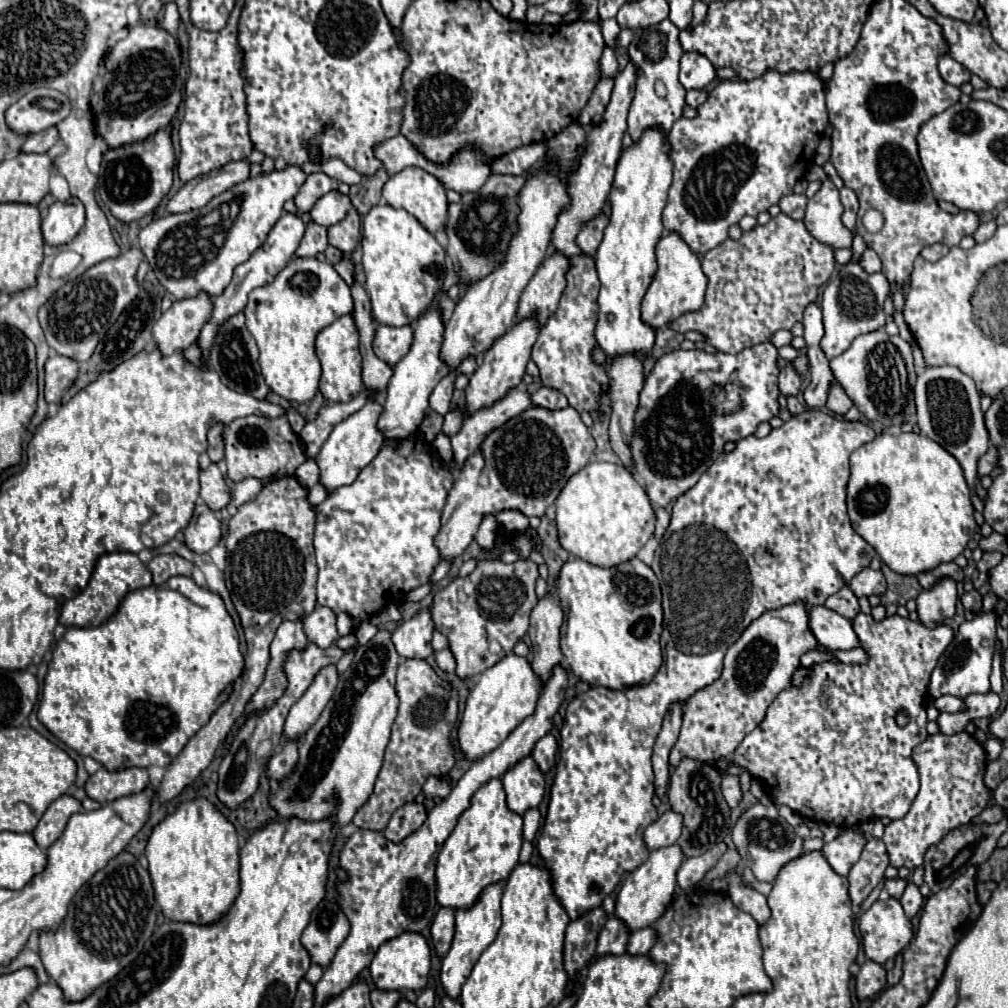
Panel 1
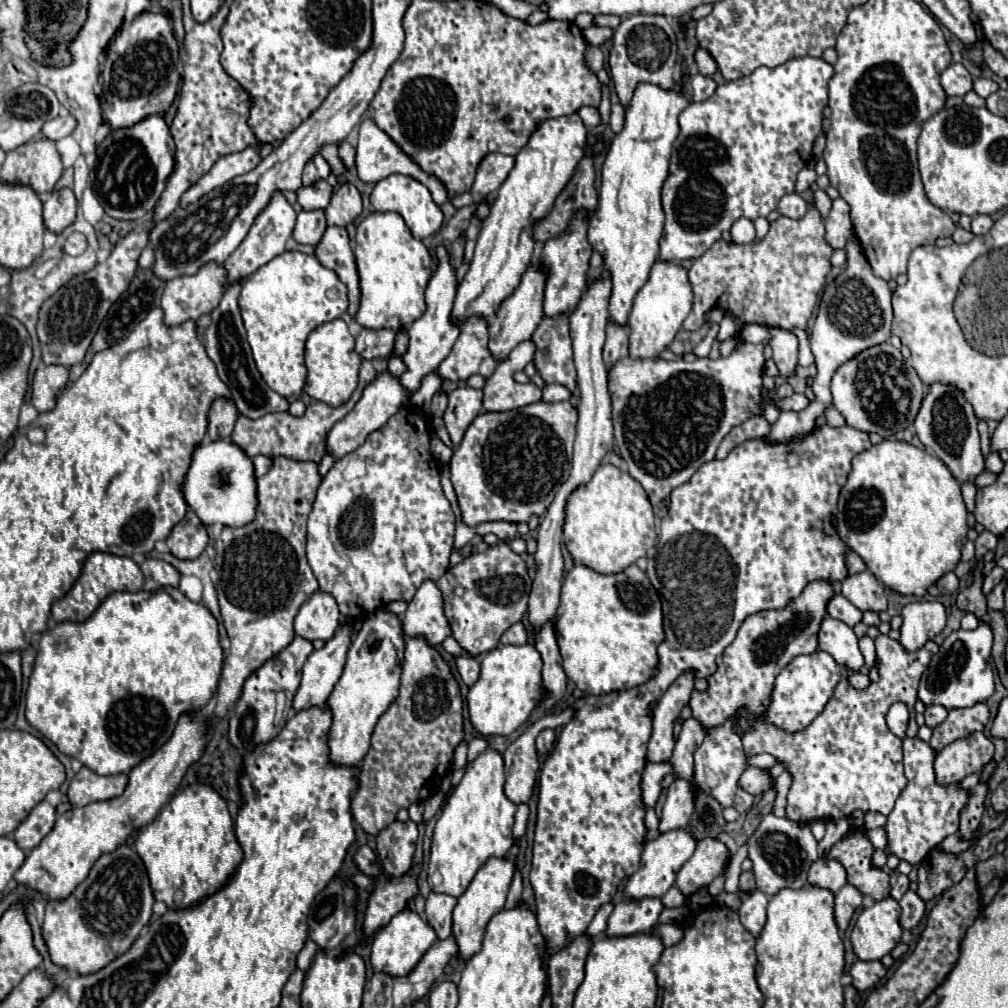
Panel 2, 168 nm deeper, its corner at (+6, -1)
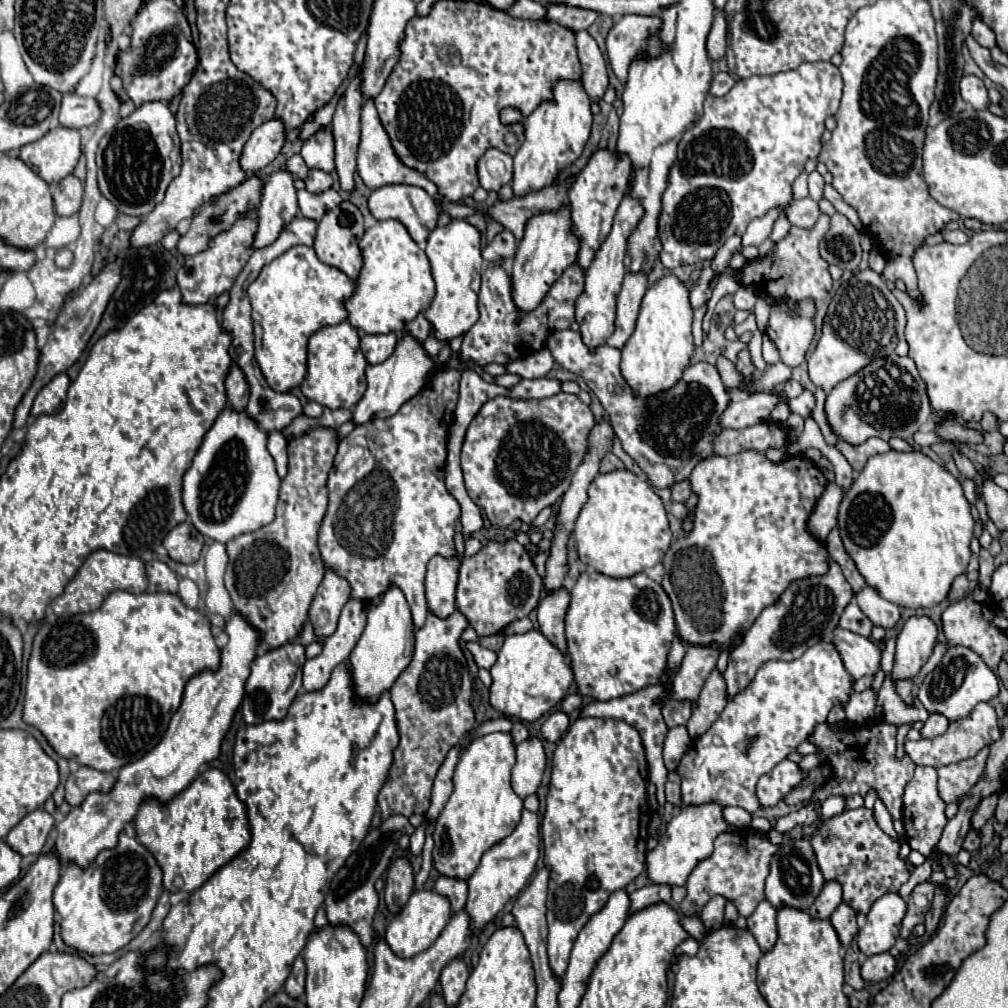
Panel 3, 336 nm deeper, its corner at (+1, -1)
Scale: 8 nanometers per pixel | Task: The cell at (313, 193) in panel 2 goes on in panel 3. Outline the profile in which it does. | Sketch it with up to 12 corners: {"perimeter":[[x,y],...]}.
{"perimeter":[[310,169],[306,189],[322,193],[332,187],[330,173],[322,169]]}

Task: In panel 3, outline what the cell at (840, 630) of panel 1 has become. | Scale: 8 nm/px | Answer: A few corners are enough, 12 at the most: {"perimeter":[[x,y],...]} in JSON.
{"perimeter":[[846,629],[832,641],[854,679],[878,673],[882,651]]}

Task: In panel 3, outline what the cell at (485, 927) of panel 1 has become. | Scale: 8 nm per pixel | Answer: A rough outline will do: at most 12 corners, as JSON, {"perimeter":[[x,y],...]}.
{"perimeter":[[538,815],[492,845],[468,879],[472,931],[520,893],[540,857]]}

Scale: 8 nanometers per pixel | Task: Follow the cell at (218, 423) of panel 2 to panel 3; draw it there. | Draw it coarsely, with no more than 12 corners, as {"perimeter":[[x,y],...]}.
{"perimeter":[[234,363],[226,377],[228,405],[244,409],[250,387]]}

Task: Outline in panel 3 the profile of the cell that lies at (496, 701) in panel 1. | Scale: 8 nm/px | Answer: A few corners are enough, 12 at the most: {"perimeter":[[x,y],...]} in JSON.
{"perimeter":[[538,629],[506,635],[490,705],[536,721],[574,681]]}

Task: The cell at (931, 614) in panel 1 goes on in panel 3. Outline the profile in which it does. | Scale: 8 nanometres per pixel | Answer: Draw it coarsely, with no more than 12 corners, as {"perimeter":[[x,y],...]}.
{"perimeter":[[910,617],[896,639],[892,681],[912,679],[936,645],[936,625]]}

